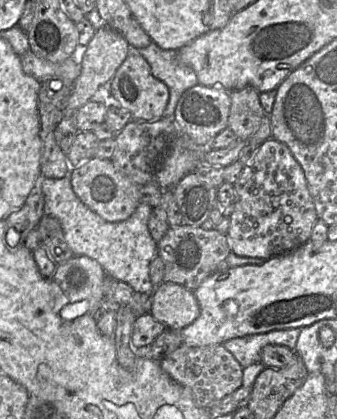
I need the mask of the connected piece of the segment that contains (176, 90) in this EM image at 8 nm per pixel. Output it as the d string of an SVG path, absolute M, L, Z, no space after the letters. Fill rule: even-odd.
M153 41L146 48L135 51L147 61L152 75L167 85L169 100L164 117L174 118L175 108L181 95L198 84L196 73L179 61L177 51L163 50Z

